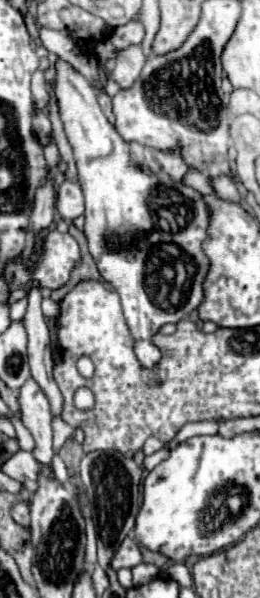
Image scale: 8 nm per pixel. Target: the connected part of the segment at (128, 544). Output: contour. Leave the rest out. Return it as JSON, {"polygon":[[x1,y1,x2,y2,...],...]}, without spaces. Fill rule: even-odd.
{"polygon":[[126,537,126,541,122,541,122,545,118,547,118,553,114,553,110,565,112,569,122,569,122,567,134,567,142,563,142,553,138,543,134,541,134,537]]}

